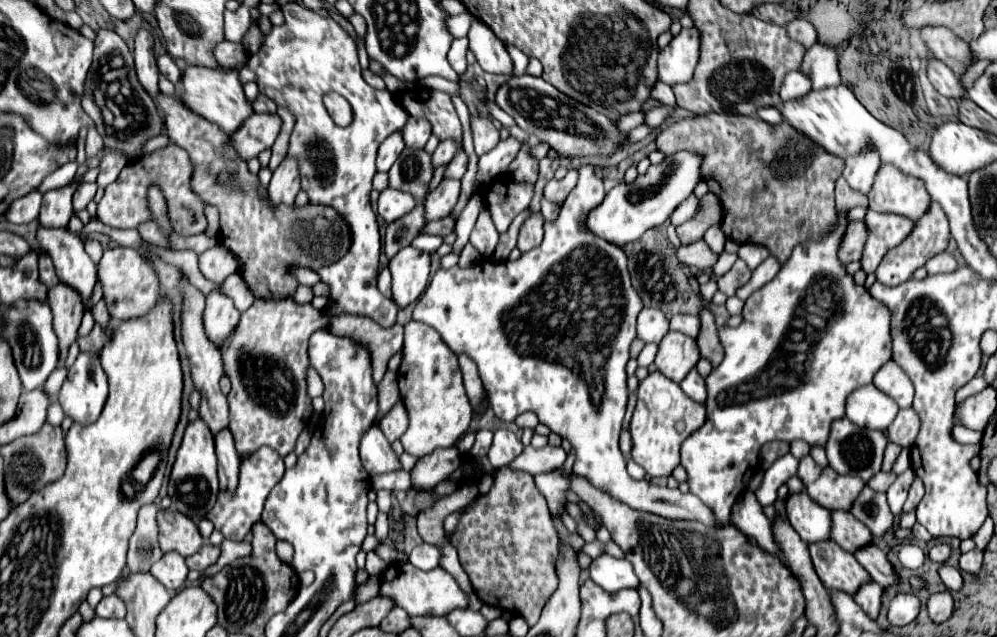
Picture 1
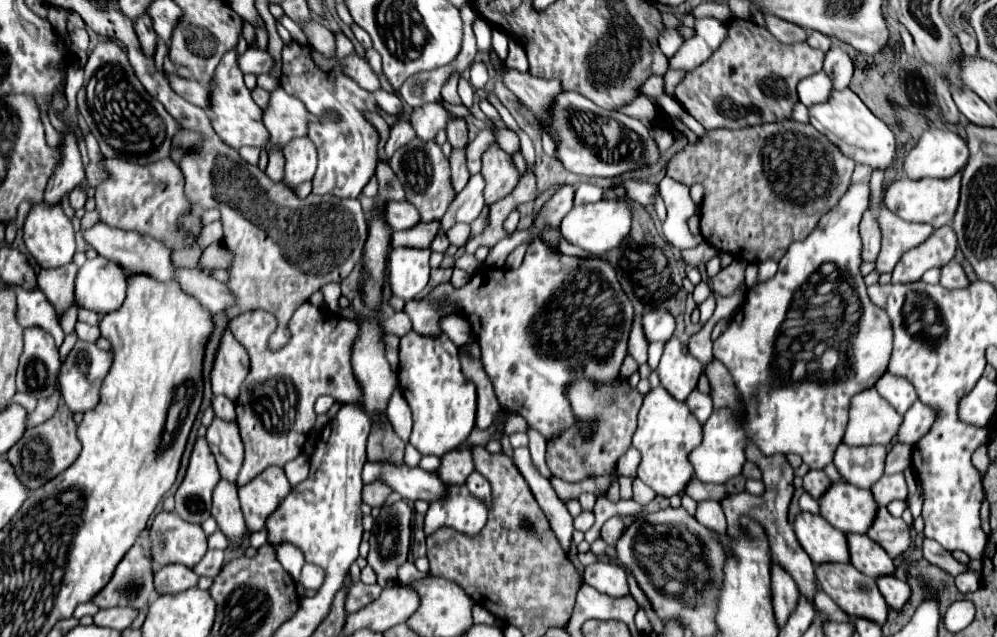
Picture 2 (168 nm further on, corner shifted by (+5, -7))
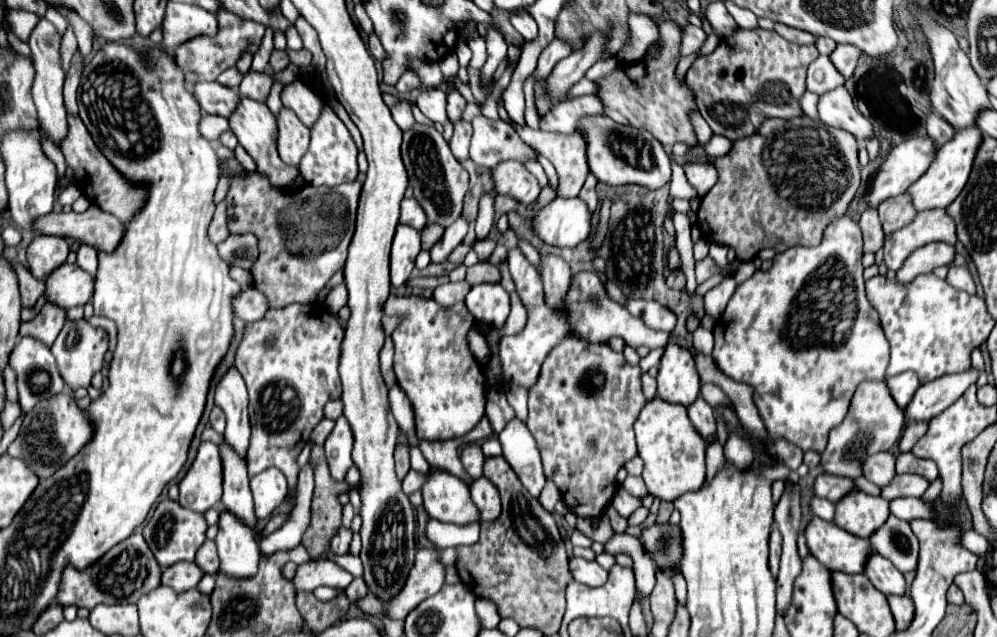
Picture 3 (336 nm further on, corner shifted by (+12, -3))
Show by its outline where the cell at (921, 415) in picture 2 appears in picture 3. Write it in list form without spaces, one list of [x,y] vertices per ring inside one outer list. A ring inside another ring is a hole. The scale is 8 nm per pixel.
[[[971,368],[963,374],[949,374],[921,384],[905,408],[905,422],[929,422],[949,408],[967,390],[967,386],[977,380],[977,376],[977,370]]]

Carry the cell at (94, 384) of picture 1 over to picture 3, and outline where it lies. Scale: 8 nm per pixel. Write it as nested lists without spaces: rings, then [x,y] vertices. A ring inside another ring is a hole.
[[[85,320],[65,322],[61,334],[57,336],[55,344],[51,346],[51,352],[53,352],[55,360],[57,360],[59,374],[63,376],[65,384],[71,390],[89,388],[93,374],[101,372],[101,368],[103,368],[103,356],[107,352],[107,332],[101,330],[101,328],[89,326]]]

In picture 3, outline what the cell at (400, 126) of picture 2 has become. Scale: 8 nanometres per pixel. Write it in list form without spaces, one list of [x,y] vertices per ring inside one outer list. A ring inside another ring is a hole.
[[[403,100],[403,102],[395,104],[395,106],[391,108],[391,116],[393,116],[395,124],[397,124],[403,132],[405,132],[405,130],[409,130],[409,128],[415,124],[415,120],[413,120],[413,114],[411,114],[411,108],[409,108],[407,100]]]

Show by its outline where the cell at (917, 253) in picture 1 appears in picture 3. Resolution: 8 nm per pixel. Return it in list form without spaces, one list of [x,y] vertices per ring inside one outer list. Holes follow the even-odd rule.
[[[931,242],[923,248],[917,248],[913,256],[903,262],[903,268],[897,272],[899,282],[911,282],[917,274],[927,274],[937,266],[947,266],[955,258],[955,248],[943,242]]]

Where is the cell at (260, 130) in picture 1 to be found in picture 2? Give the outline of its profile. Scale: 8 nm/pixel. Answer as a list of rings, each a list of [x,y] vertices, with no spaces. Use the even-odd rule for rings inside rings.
[[[278,88],[272,92],[270,104],[264,110],[264,124],[270,132],[268,148],[274,144],[284,146],[292,138],[306,136],[310,122],[314,122],[314,116],[306,110],[304,102]]]

